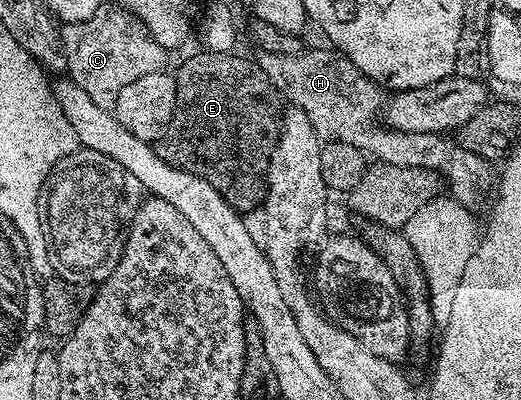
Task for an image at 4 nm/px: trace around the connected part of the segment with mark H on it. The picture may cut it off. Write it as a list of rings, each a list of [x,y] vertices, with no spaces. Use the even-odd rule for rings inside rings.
[[[334,48],[326,49],[304,49],[297,54],[260,53],[257,58],[260,68],[265,72],[265,76],[269,76],[269,80],[273,80],[280,95],[292,107],[303,110],[305,116],[309,116],[309,124],[313,124],[320,143],[344,142],[345,144],[353,144],[353,148],[357,148],[372,159],[381,162],[397,164],[401,168],[434,170],[436,174],[441,176],[446,189],[447,186],[451,189],[448,191],[450,197],[454,198],[455,201],[468,208],[476,208],[475,206],[481,205],[483,197],[490,190],[492,193],[497,182],[496,171],[491,171],[494,170],[492,163],[465,148],[461,148],[459,141],[447,134],[406,134],[400,130],[391,129],[390,126],[381,121],[381,115],[385,110],[385,94],[381,87],[373,80],[369,80],[369,76],[361,73],[357,64],[350,62],[344,54],[339,53]]]

